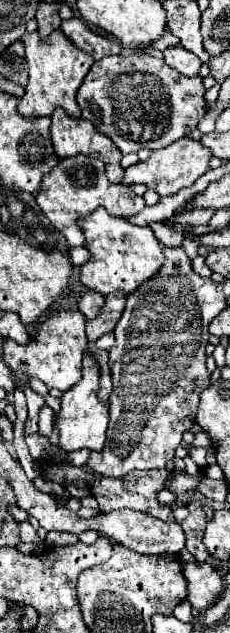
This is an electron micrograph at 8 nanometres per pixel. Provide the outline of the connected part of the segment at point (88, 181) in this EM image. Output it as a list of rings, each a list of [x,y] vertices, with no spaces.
[[[77,155],[73,159],[61,159],[61,163],[57,167],[53,167],[53,171],[49,175],[45,175],[43,187],[37,193],[37,205],[41,207],[41,211],[45,213],[45,217],[67,237],[69,245],[83,245],[83,231],[79,227],[79,219],[83,215],[91,215],[97,207],[105,207],[111,215],[129,219],[133,215],[137,215],[143,207],[145,201],[143,197],[135,195],[127,185],[123,183],[109,183],[107,175],[105,175],[105,165],[99,159],[91,159],[85,155]]]

